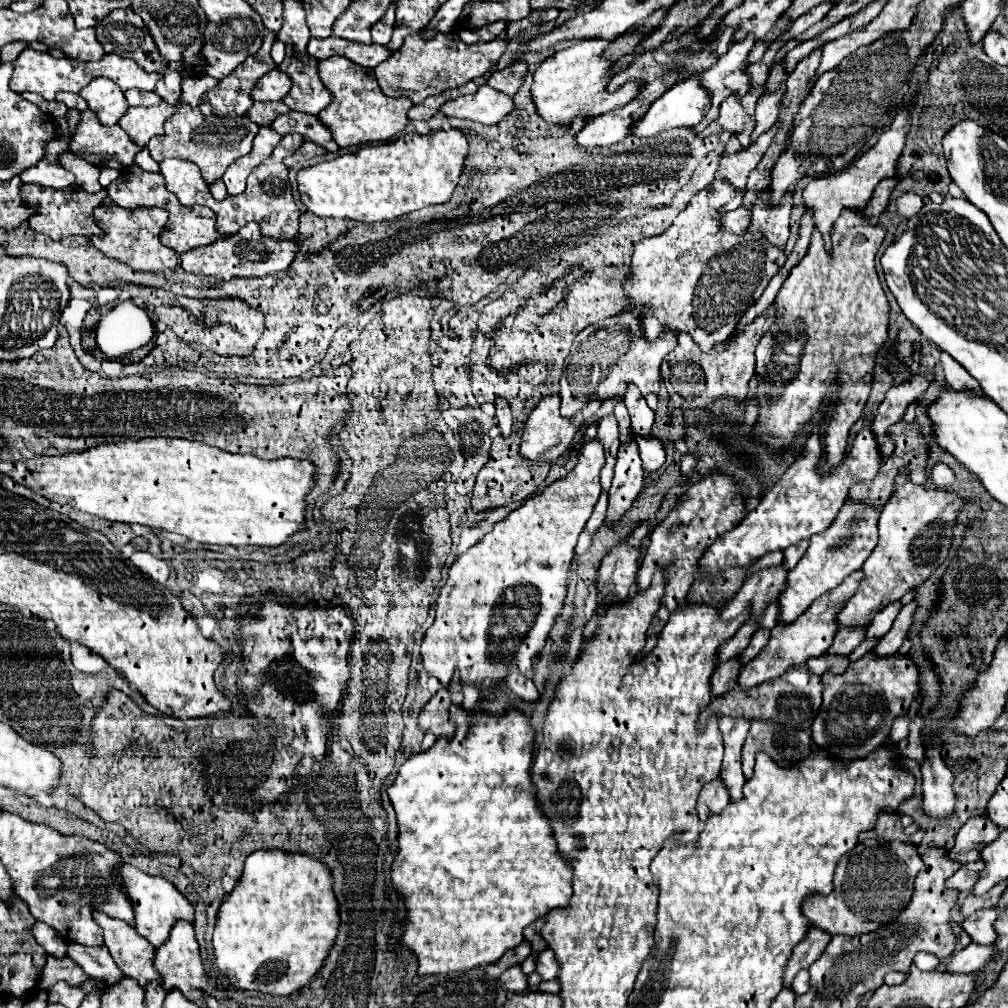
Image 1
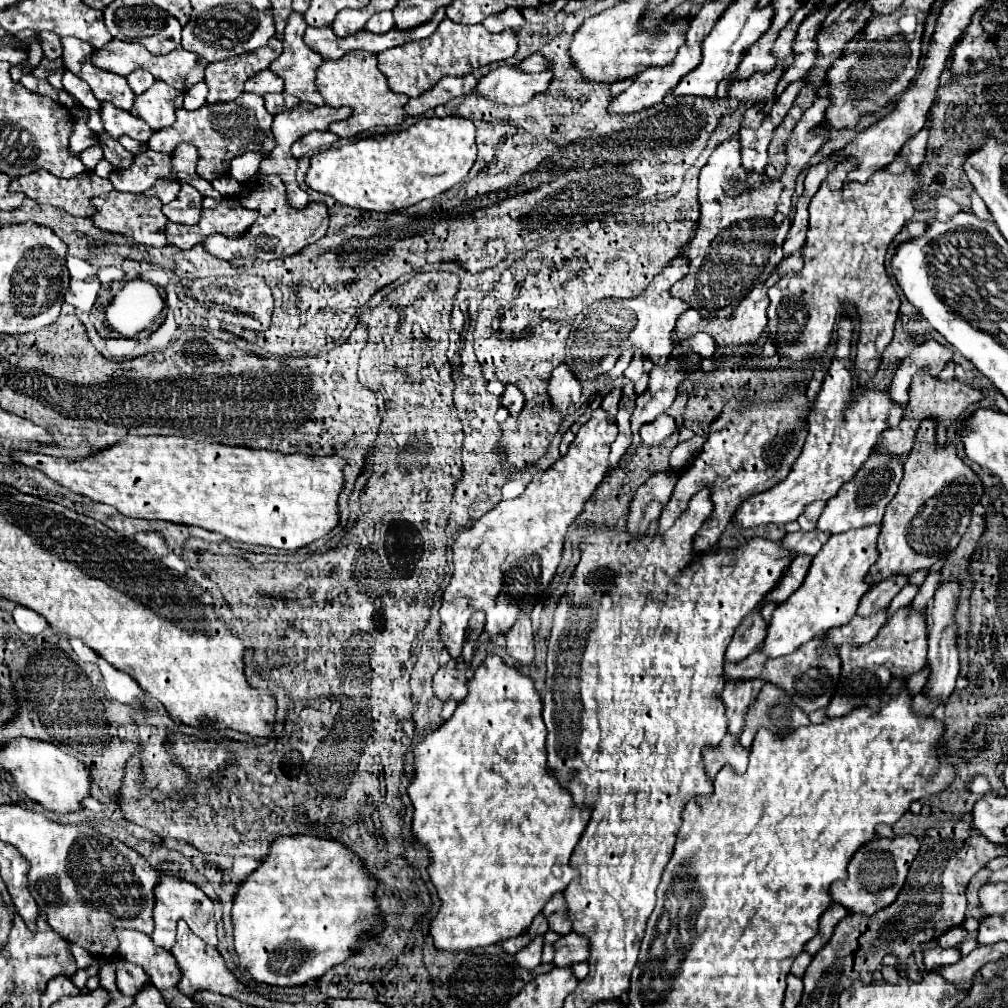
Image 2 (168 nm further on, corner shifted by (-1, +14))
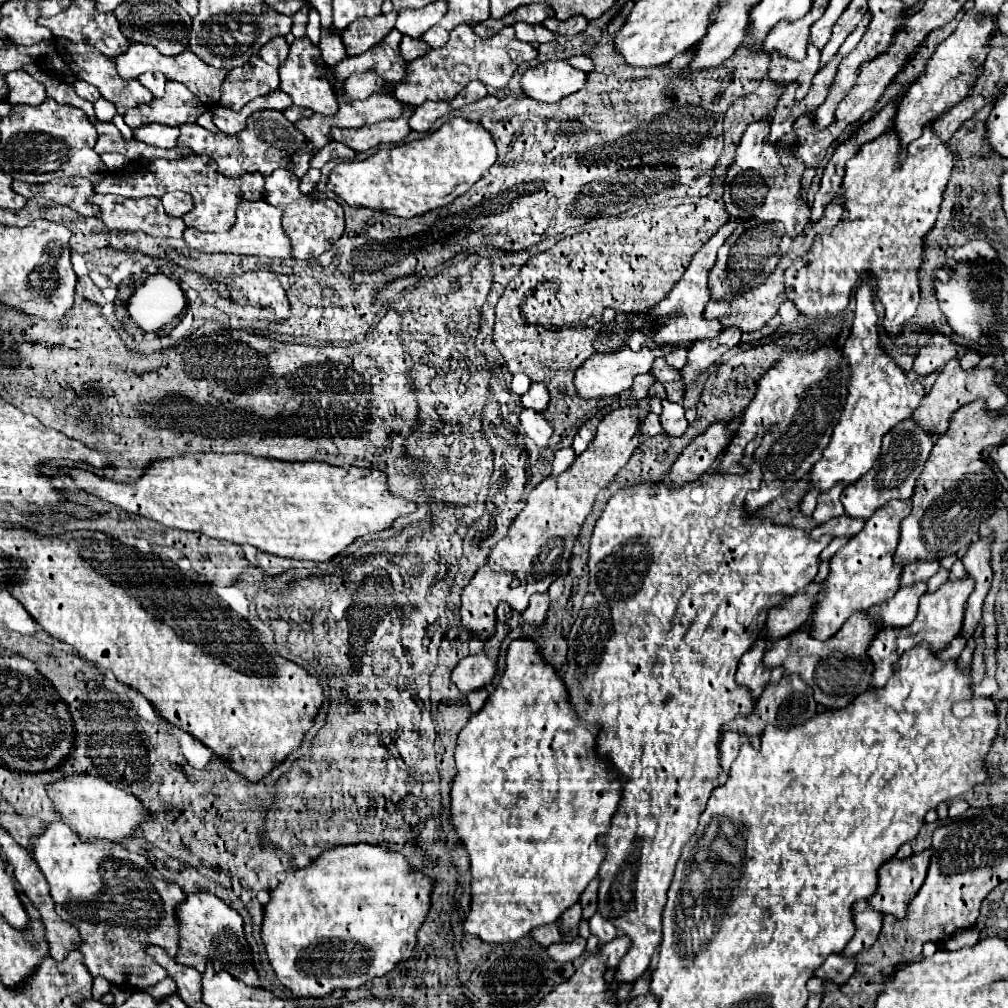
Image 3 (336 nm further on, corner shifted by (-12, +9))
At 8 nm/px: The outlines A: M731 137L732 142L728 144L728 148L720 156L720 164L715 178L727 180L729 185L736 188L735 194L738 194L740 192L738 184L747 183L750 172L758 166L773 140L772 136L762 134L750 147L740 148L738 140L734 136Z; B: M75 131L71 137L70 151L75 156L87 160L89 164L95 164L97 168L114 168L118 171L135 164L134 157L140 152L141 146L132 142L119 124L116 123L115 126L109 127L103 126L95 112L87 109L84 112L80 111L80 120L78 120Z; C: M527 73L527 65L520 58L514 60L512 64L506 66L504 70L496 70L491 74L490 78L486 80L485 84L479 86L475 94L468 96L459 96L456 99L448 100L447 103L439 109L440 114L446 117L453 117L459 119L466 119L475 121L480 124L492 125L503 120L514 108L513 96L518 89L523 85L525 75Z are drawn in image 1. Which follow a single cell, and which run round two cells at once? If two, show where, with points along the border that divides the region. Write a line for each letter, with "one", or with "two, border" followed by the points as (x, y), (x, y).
A: one
B: one
C: two, border (485, 84), (498, 90), (511, 97)

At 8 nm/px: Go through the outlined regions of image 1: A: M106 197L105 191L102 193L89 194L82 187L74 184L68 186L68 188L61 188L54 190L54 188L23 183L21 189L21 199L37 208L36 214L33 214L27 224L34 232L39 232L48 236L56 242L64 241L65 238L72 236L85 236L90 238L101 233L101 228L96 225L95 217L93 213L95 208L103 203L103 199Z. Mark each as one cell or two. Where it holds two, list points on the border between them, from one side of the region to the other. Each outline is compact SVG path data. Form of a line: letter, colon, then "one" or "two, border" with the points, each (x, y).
A: one

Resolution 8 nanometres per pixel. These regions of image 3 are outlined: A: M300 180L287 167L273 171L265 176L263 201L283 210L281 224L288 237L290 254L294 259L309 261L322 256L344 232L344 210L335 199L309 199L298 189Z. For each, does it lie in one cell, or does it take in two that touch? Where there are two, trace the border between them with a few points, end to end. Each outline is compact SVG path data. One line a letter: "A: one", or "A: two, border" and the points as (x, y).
A: one

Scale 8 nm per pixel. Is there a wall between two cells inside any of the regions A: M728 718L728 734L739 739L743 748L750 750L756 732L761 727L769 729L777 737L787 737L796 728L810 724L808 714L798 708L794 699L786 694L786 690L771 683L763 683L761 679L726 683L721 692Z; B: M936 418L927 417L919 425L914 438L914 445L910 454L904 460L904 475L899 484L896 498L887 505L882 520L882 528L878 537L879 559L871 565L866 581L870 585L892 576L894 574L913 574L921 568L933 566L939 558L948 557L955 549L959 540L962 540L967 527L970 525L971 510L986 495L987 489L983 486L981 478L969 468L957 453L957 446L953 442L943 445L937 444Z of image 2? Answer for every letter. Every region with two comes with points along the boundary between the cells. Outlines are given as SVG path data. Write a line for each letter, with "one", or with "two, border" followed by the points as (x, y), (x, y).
A: two, border (764, 683), (753, 703), (744, 713), (744, 723), (738, 738)
B: one

